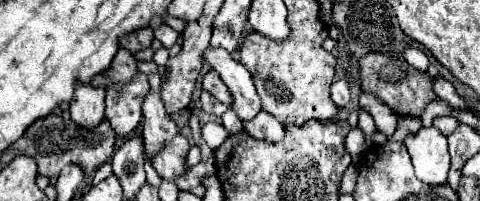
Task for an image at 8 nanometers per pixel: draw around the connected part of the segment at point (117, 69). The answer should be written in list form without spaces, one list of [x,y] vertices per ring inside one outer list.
[[[120,47],[120,51],[116,53],[112,67],[108,67],[106,73],[96,75],[96,79],[92,79],[92,87],[106,87],[112,81],[130,81],[134,75],[138,73],[136,69],[136,59],[130,51],[126,51],[124,47]]]

